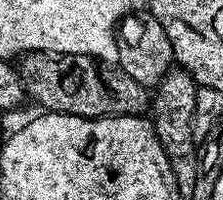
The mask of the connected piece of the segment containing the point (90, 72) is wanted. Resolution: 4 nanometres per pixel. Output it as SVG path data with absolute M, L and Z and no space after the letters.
M35 49L21 54L16 68L23 89L46 111L77 117L133 117L145 114L148 109L147 86L136 83L120 68L103 67L88 55Z

